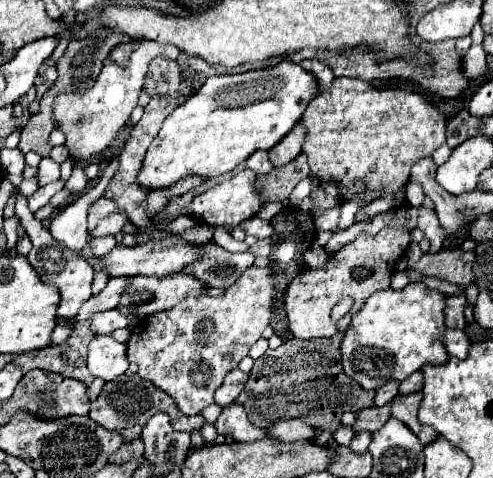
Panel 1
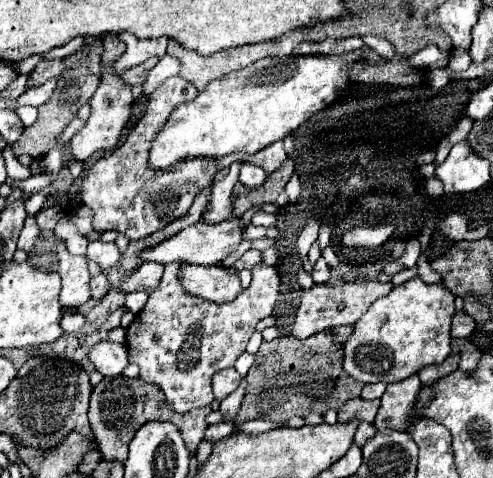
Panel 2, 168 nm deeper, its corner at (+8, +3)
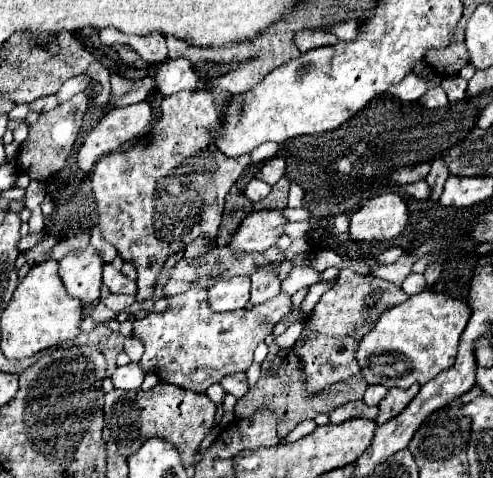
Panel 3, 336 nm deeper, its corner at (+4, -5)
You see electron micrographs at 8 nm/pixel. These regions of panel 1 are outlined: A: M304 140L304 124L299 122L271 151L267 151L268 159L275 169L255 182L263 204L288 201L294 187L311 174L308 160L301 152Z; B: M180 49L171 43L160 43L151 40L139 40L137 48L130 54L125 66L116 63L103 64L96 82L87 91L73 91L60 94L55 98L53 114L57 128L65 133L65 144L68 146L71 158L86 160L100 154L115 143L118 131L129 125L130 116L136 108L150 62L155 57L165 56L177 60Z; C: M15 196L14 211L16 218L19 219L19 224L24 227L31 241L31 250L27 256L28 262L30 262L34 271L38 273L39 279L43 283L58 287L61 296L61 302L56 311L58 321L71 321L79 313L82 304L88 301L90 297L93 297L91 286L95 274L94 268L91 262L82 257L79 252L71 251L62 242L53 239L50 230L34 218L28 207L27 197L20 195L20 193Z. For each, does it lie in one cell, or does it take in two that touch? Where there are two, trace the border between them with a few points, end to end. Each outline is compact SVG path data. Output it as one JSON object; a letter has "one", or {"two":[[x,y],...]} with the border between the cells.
{"A":{"two":[[301,152],[290,162],[275,168]]},"B":"one","C":"one"}

